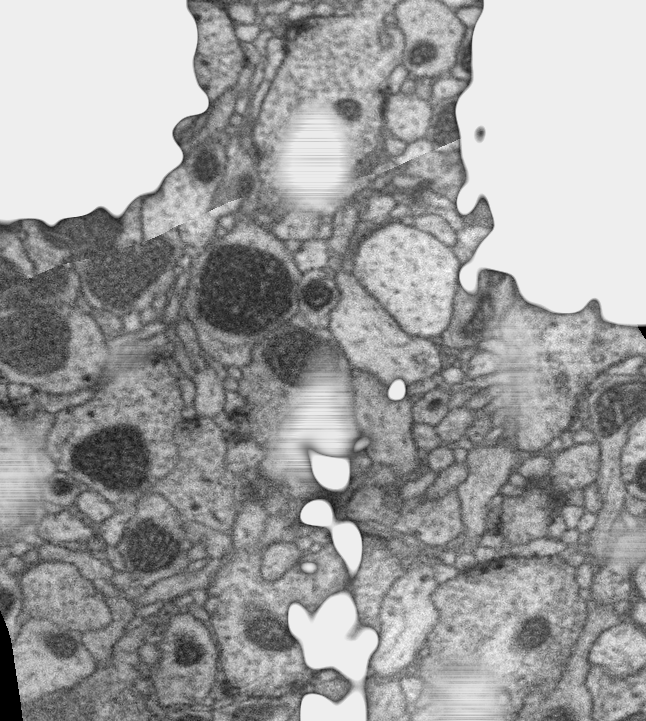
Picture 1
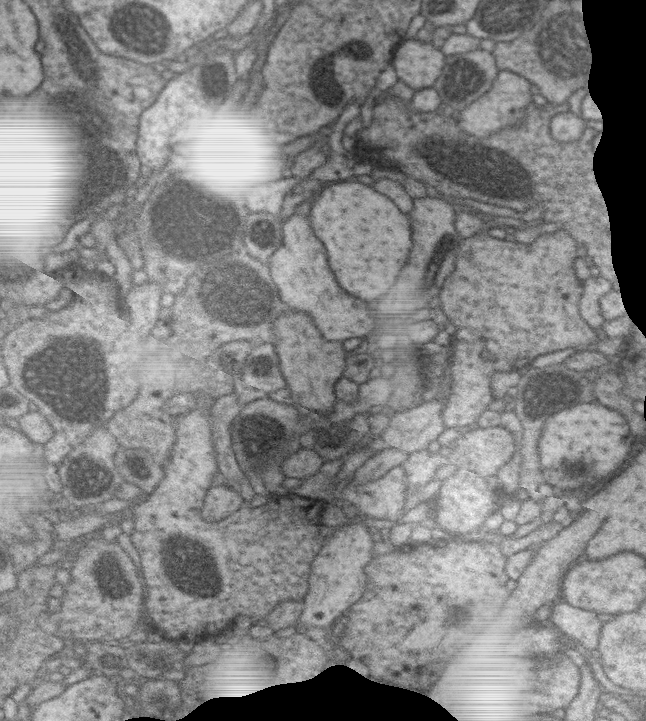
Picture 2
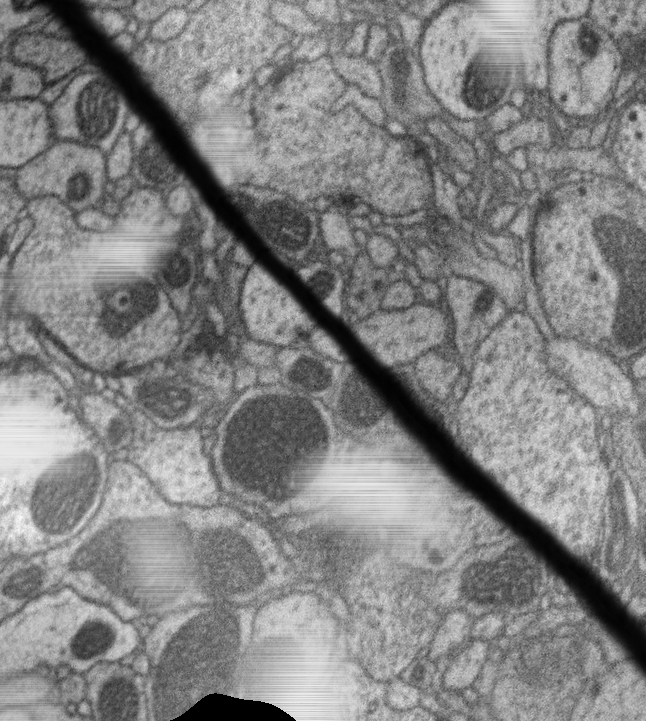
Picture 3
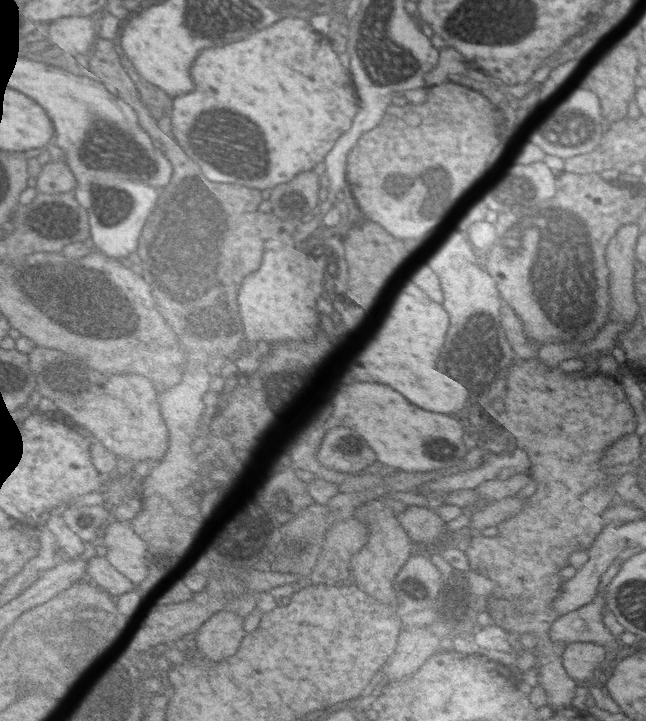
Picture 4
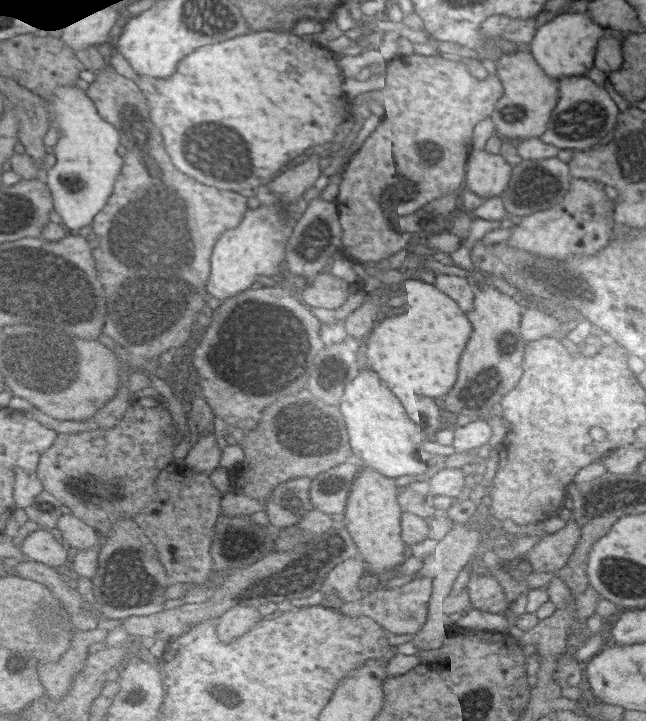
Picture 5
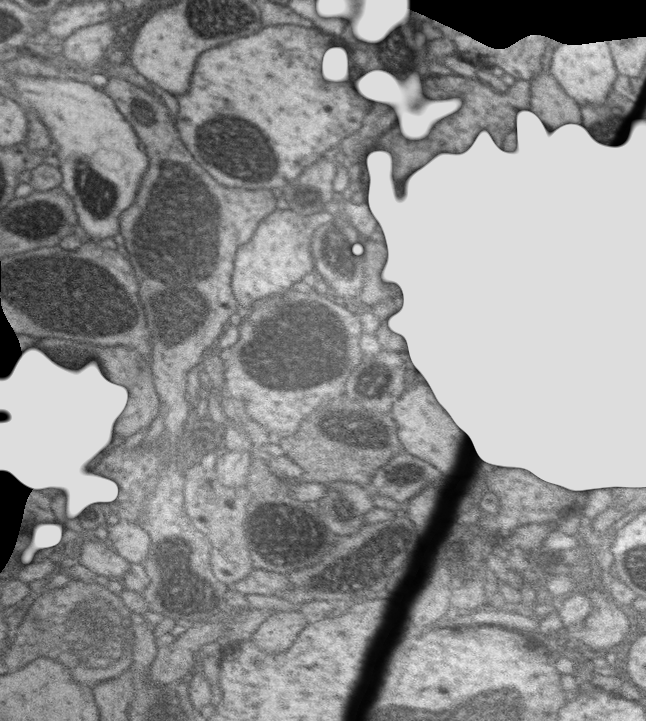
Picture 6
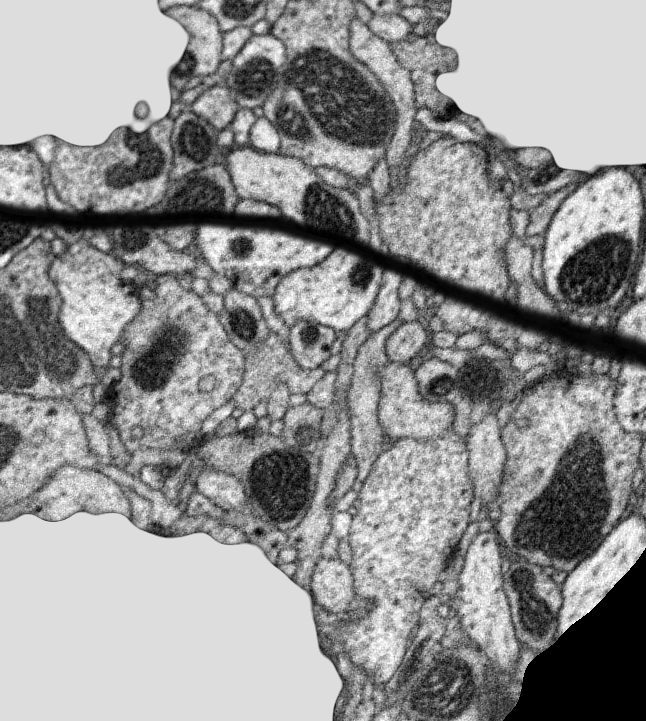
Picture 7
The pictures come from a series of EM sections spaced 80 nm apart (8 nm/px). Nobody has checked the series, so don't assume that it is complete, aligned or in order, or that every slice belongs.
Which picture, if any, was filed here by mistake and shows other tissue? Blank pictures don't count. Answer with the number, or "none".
none

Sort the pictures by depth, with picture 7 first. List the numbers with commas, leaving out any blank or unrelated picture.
7, 4, 6, 3, 5, 1, 2

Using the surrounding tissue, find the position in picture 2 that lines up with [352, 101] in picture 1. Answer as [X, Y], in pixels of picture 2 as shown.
[363, 44]

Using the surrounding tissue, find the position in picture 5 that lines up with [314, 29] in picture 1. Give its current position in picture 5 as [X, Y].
[415, 66]

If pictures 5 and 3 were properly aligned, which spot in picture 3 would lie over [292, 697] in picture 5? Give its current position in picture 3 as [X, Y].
[560, 421]

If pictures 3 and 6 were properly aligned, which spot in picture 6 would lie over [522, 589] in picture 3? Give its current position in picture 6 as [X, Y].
[170, 598]

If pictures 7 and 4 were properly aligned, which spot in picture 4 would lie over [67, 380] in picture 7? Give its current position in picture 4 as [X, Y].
[206, 330]

